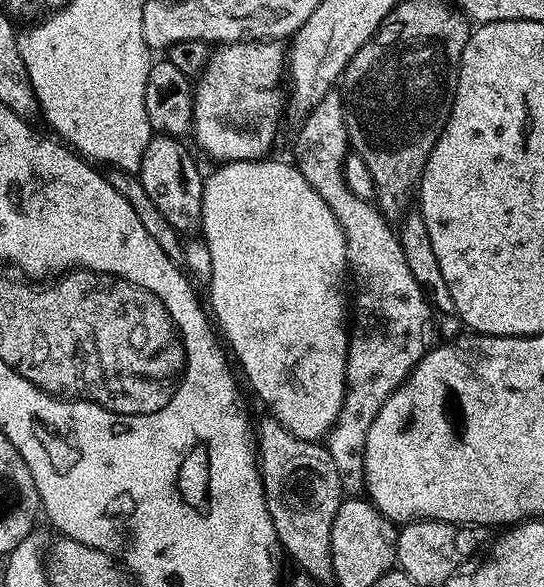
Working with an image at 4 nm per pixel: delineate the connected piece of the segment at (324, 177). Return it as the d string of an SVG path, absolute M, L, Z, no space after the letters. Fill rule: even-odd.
M336 91L326 93L323 99L307 113L297 132L296 167L300 168L303 178L331 206L335 218L345 235L347 246L348 275L351 277L351 335L349 353L345 367L345 397L341 413L327 433L327 447L335 466L339 470L344 487L360 489L365 483L365 443L367 430L371 430L371 422L386 398L409 377L413 367L427 351L425 335L429 332L429 312L431 305L425 298L425 292L415 282L415 274L411 274L411 266L407 266L407 258L403 258L401 237L394 225L386 220L381 209L373 200L364 200L347 186L345 181L345 158L350 155L348 128L345 125L345 106L342 97Z

